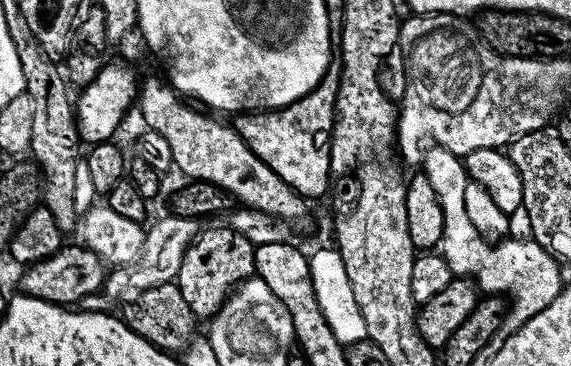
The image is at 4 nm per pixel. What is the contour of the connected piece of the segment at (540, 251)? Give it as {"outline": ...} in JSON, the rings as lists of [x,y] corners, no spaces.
{"outline":[[[444,159],[427,160],[428,171],[426,177],[431,181],[432,187],[440,197],[440,208],[444,214],[444,237],[442,240],[442,256],[448,263],[453,276],[473,277],[477,284],[486,283],[487,292],[504,293],[500,291],[513,291],[514,294],[524,297],[528,293],[528,287],[540,287],[548,283],[552,275],[547,267],[554,262],[551,251],[540,246],[535,241],[519,243],[513,237],[505,238],[497,247],[491,247],[489,240],[481,235],[478,229],[474,229],[472,220],[466,213],[466,201],[464,200],[464,188],[460,183],[448,179],[448,163]]]}

